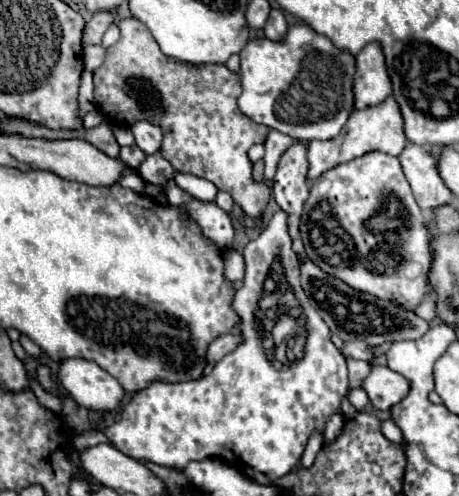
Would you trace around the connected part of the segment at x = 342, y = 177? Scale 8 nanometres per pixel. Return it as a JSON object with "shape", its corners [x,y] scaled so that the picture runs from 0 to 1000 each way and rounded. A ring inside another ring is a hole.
{"shape":[[[802,306],[706,347],[675,379],[675,395],[662,411],[654,444],[654,472],[671,520],[710,552],[741,560],[771,585],[863,609],[863,617],[880,617],[885,625],[906,621],[932,593],[932,536],[941,532],[937,468],[863,315]],[[845,395],[858,395],[889,419],[898,448],[893,460],[876,460],[863,472],[837,472],[845,488],[871,496],[867,536],[863,524],[845,516],[845,508],[837,512],[841,524],[824,524],[824,476],[793,460],[810,435],[837,423]]]}

